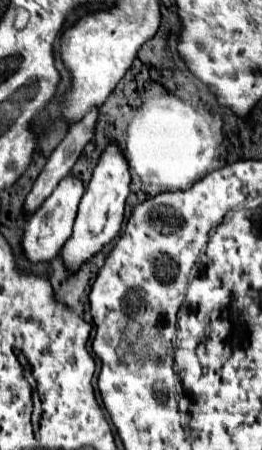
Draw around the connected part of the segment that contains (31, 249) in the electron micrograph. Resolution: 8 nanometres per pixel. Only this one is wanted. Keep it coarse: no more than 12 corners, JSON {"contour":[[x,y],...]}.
{"contour":[[68,175],[30,215],[22,251],[30,263],[60,253],[72,235],[82,181]]}

